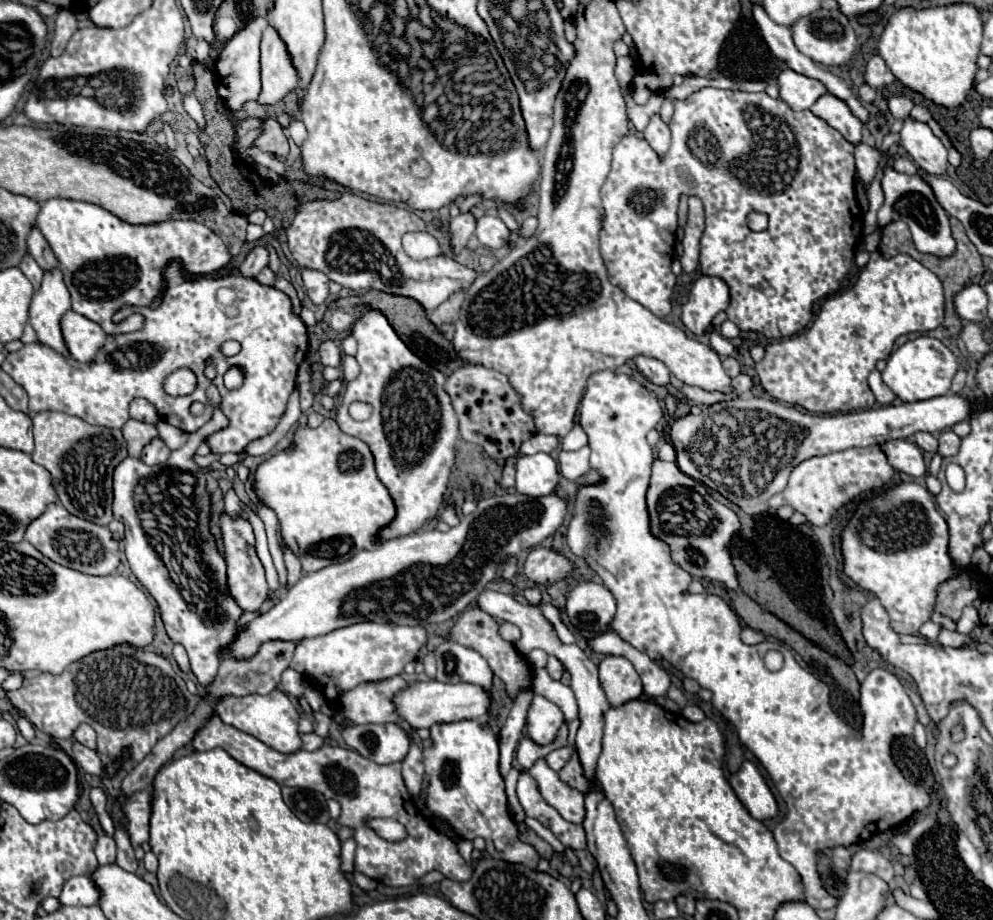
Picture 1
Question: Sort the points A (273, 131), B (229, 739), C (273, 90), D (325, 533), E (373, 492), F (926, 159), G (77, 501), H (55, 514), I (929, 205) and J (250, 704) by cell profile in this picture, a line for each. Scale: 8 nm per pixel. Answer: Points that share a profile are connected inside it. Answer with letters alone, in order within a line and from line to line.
A
B
C
D E
F
G
H
I
J

